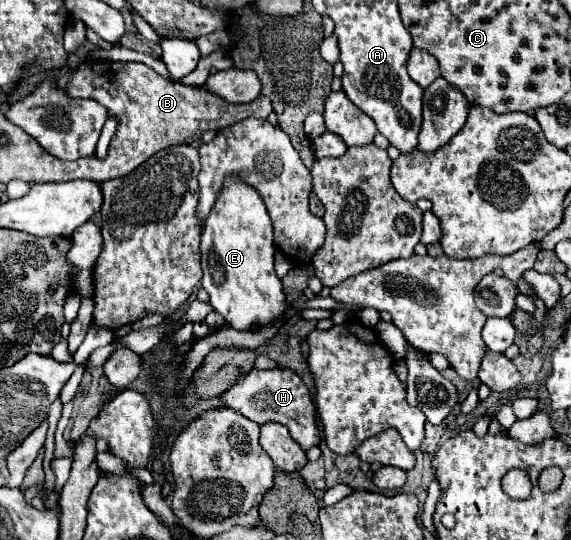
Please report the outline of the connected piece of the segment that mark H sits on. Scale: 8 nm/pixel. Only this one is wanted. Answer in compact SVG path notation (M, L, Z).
M279 367L267 369L267 371L251 369L229 391L225 391L223 399L229 409L239 411L241 415L255 421L257 425L263 425L263 419L275 419L277 423L285 425L291 437L295 439L295 443L299 443L303 451L319 445L319 431L317 431L317 419L315 419L317 413L315 413L315 405L311 401L309 389L301 381L301 377L289 369L279 369Z

